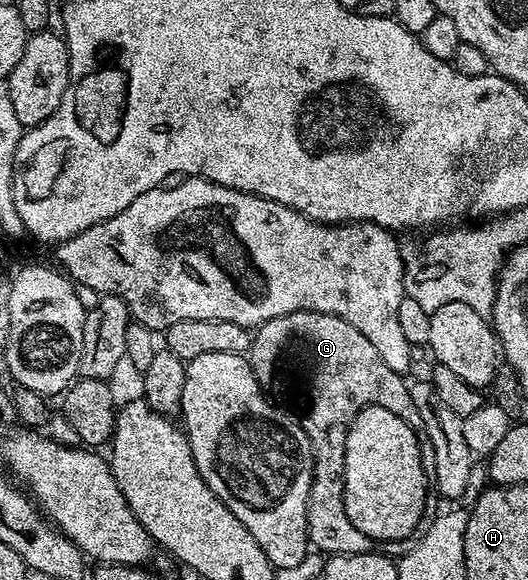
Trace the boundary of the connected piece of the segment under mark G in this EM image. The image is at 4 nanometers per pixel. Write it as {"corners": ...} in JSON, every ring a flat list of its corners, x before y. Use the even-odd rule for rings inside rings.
{"corners":[[290,312,258,325,251,338,249,363,264,390,288,380,295,399,294,411,307,408,301,423,311,443,312,482,306,516,310,545,327,556,372,551,372,539,351,524,341,501,339,465,343,462,344,440,354,416,371,404,393,411,415,433,422,433,421,414,413,406,408,381,381,362,373,342,357,326,324,312]]}

